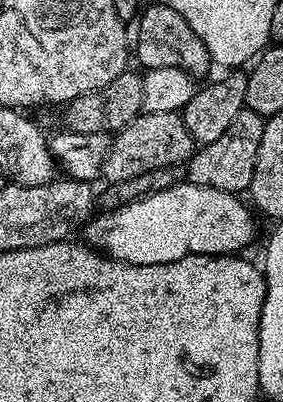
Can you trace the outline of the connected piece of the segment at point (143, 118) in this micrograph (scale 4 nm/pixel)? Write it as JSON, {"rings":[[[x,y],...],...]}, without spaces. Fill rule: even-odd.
{"rings":[[[142,112],[114,134],[110,150],[103,161],[102,176],[112,184],[124,182],[125,179],[136,178],[147,171],[186,164],[194,150],[195,142],[179,113]]]}

